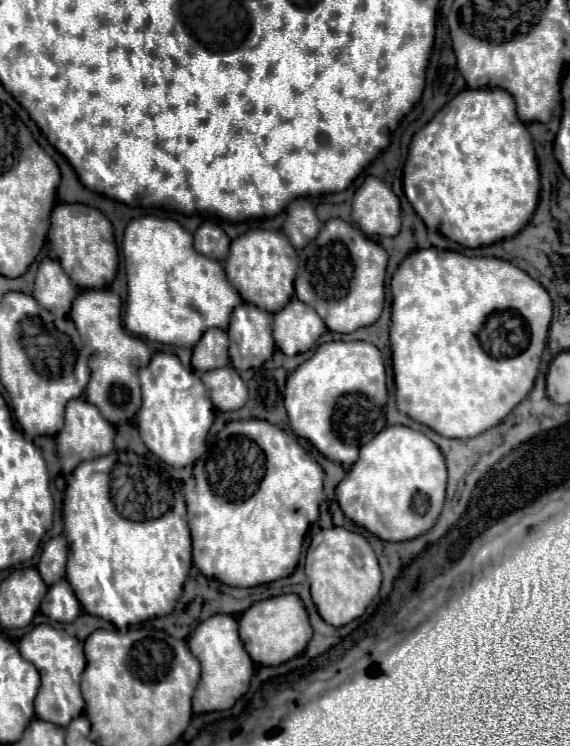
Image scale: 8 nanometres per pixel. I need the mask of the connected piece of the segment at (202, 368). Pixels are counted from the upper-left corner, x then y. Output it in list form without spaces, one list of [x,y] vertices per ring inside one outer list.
[[[219,328],[207,330],[193,348],[191,366],[195,372],[203,374],[213,368],[223,368],[229,364],[229,338],[227,332]]]

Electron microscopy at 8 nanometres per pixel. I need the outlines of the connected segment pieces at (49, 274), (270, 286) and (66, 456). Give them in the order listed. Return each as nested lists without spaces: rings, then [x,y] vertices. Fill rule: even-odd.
[[[45,258],[37,270],[33,298],[51,314],[67,316],[75,296],[77,288],[71,284],[69,276],[65,276],[61,264],[57,260]]]
[[[249,230],[231,242],[231,252],[225,260],[225,272],[245,302],[275,314],[293,298],[297,252],[281,230]]]
[[[85,398],[69,400],[65,408],[65,428],[57,434],[57,454],[63,468],[63,474],[69,474],[81,460],[91,460],[97,456],[107,456],[113,452],[113,440],[115,440],[115,426],[109,424],[93,404],[89,404]]]

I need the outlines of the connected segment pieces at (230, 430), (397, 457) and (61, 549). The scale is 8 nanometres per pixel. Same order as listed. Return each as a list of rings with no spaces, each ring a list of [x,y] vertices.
[[[255,418],[229,422],[217,434],[215,466],[217,474],[193,474],[195,490],[193,486],[187,486],[185,492],[187,524],[193,538],[193,564],[209,578],[241,588],[253,588],[291,576],[299,562],[304,536],[309,526],[319,518],[325,478],[323,468],[291,434]]]
[[[387,426],[369,444],[365,444],[365,448],[361,448],[357,464],[353,464],[349,474],[337,486],[337,500],[345,516],[351,518],[357,526],[363,526],[381,540],[401,542],[417,538],[433,528],[445,502],[445,484],[447,468],[437,444],[431,442],[425,434],[411,430],[407,426]]]
[[[65,534],[51,538],[41,552],[39,560],[39,574],[45,580],[45,584],[55,584],[65,576],[65,562],[67,562],[67,538]]]

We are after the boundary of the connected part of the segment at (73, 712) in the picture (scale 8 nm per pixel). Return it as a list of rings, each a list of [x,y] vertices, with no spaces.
[[[39,624],[19,640],[19,654],[25,660],[33,662],[41,674],[41,686],[35,698],[35,716],[57,726],[67,726],[73,718],[81,716],[85,708],[79,690],[79,674],[85,668],[83,644],[77,638],[69,636],[65,630],[57,630],[49,624]]]

